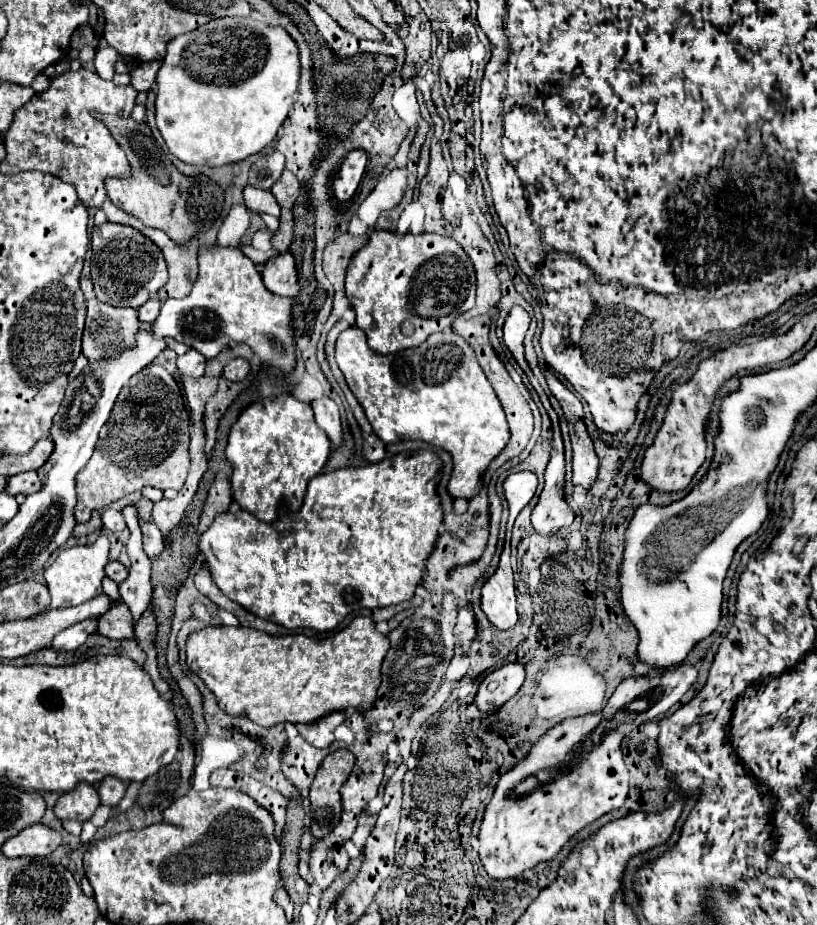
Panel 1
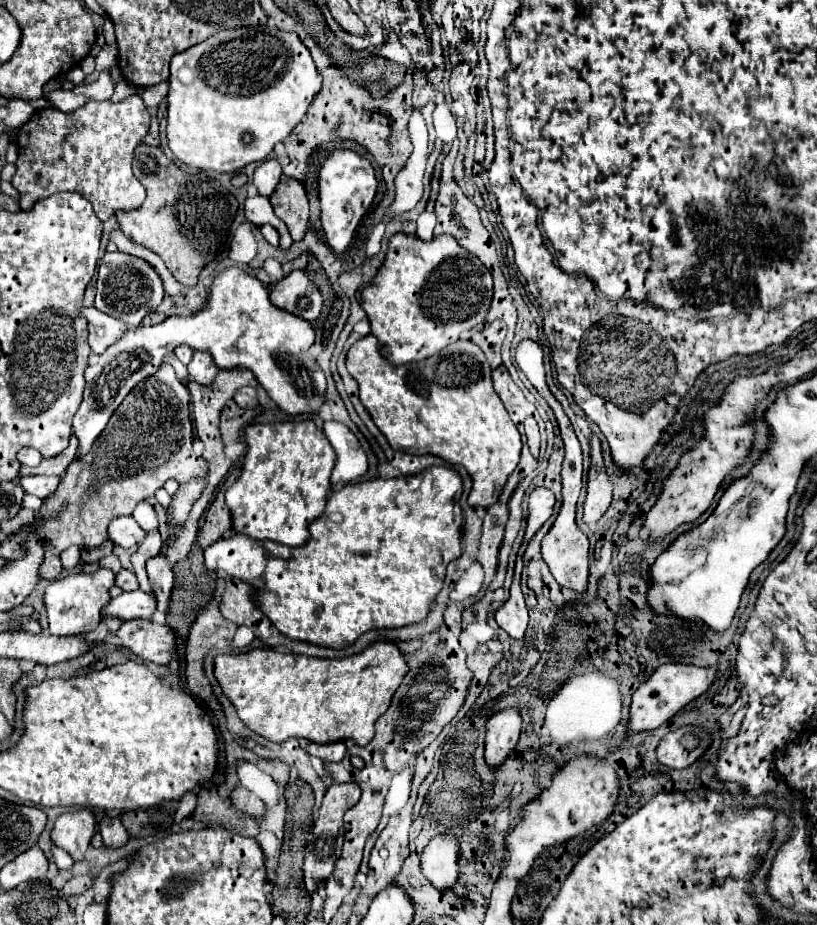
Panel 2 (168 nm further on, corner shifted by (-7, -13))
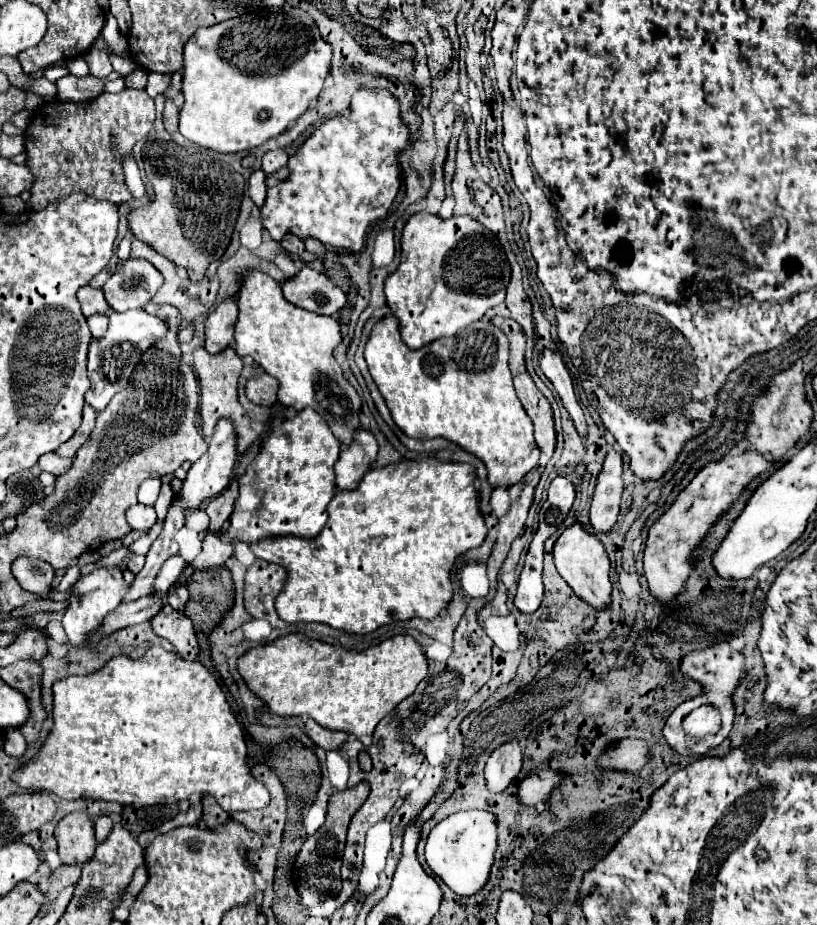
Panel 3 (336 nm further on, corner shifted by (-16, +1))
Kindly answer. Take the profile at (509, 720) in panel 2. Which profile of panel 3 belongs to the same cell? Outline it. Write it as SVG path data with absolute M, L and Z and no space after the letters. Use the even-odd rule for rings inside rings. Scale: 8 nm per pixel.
M512 739L490 755L484 769L486 789L492 793L504 791L518 777L520 769L522 769L522 753L518 741Z

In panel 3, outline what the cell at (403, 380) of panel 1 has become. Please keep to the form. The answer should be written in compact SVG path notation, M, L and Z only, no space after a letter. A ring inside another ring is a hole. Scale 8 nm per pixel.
M386 315L374 325L366 343L364 357L382 397L386 399L394 423L408 437L444 437L458 443L462 449L482 459L488 469L488 483L494 487L516 485L538 463L540 449L534 441L534 427L512 385L512 373L508 367L508 337L492 323L476 321L458 335L452 335L448 339L436 339L414 351L408 349L402 341L398 319L394 315Z

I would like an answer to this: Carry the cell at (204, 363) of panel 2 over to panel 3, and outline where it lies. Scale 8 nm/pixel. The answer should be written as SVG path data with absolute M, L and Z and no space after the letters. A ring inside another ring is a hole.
M234 297L220 301L206 319L206 349L208 353L220 353L234 343L234 325L238 319L238 305Z

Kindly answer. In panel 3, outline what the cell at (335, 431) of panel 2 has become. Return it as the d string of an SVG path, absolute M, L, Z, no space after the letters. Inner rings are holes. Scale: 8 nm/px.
M366 429L356 431L356 437L352 441L352 445L344 447L340 453L340 459L336 463L336 487L342 489L358 489L360 479L364 477L364 473L370 471L374 459L378 455L378 445L372 433L368 433Z

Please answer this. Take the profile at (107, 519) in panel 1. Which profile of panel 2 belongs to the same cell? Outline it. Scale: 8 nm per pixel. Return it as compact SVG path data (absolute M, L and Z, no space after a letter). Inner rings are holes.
M131 515L117 517L109 523L109 539L123 549L133 549L145 539L145 531L135 523Z

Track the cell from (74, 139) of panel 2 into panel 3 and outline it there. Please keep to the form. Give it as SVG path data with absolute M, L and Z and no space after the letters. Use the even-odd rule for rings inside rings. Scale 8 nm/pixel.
M124 89L116 95L102 93L92 101L86 103L64 103L64 101L54 101L54 103L44 103L32 113L32 121L24 133L26 139L26 153L28 153L28 163L26 167L32 171L36 177L34 187L30 189L32 197L28 201L28 209L40 211L46 209L50 203L60 201L60 197L68 197L72 193L90 193L96 199L110 201L110 203L126 203L132 199L128 187L124 185L122 177L122 155L132 151L134 143L142 137L146 137L152 129L152 123L156 119L154 113L154 99L148 97L144 89ZM110 137L118 139L118 155L114 157L110 151Z

